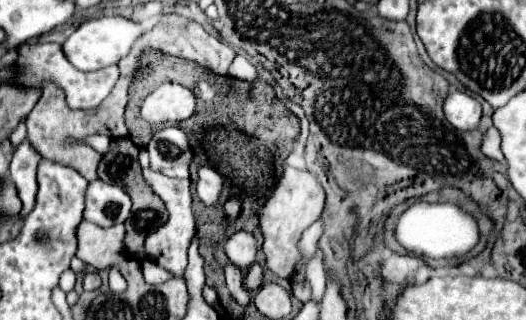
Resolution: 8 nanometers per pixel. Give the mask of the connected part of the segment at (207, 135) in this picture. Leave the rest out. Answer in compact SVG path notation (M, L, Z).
M147 51L147 61L153 65L153 75L129 89L129 105L125 111L129 137L135 139L135 121L139 121L139 105L143 101L141 89L155 89L155 85L163 81L177 81L179 85L195 91L195 115L191 119L179 121L179 127L187 131L191 149L195 151L191 169L205 165L207 155L209 165L225 179L225 193L239 195L243 199L247 221L257 221L257 209L273 189L269 185L275 185L279 179L283 161L291 153L293 143L299 135L299 119L275 97L271 85L263 81L249 83L227 75L211 75L207 67L199 67L197 63L171 57L161 51Z

